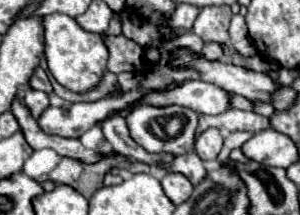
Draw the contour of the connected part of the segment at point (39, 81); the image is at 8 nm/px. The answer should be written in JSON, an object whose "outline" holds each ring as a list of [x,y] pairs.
{"outline":[[[39,67],[37,71],[35,71],[35,75],[31,77],[31,81],[29,81],[29,85],[33,87],[33,89],[39,89],[39,91],[43,91],[43,93],[47,93],[47,95],[51,95],[53,93],[53,87],[51,87],[51,81],[49,81],[49,77],[47,77],[47,73]]]}

